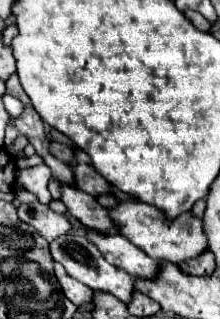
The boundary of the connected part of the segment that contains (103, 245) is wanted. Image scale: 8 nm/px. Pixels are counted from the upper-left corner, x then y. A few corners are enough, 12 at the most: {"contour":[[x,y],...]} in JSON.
{"contour":[[85,228],[103,258],[133,278],[153,278],[157,260],[121,234]]}

